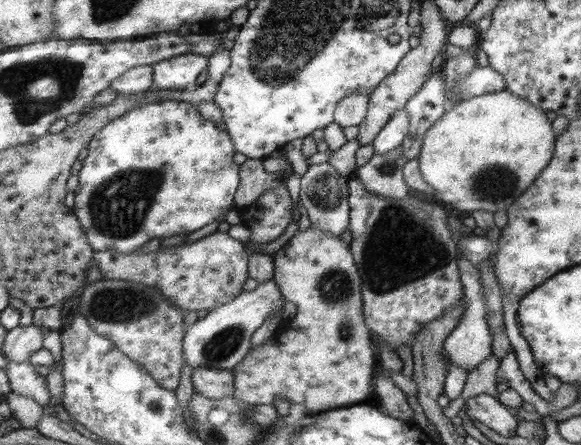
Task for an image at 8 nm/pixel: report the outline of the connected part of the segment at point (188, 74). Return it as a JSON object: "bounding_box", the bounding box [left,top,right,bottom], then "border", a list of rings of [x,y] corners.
{"bounding_box":[152,54,208,90],"border":[[[182,54],[152,64],[152,86],[155,90],[185,90],[204,76],[208,58],[200,54]]]}

